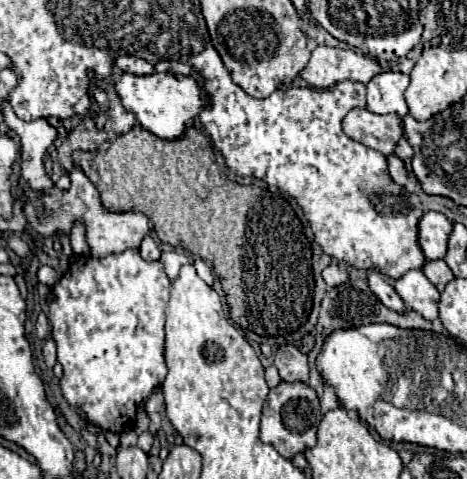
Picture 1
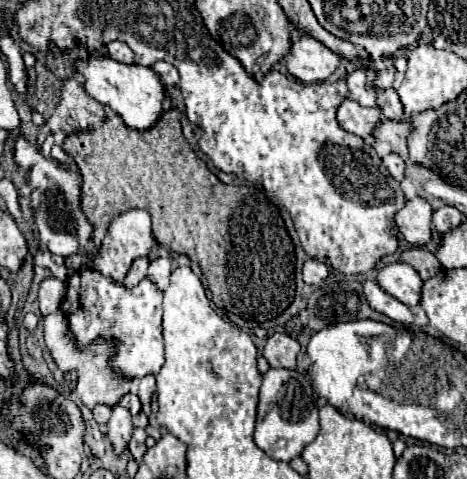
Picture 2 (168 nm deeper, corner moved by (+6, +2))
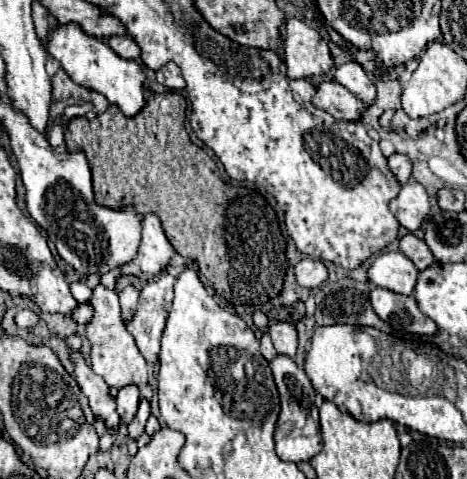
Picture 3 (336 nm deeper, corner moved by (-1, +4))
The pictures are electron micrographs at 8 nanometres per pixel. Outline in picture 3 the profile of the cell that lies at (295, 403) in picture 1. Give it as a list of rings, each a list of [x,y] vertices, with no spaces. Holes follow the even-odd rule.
[[[275,356],[271,362],[273,378],[279,388],[279,398],[281,398],[281,414],[279,414],[279,424],[275,430],[275,450],[281,460],[289,462],[309,462],[313,456],[321,452],[321,430],[319,430],[319,410],[315,406],[315,390],[311,386],[311,380],[299,368],[289,356]]]

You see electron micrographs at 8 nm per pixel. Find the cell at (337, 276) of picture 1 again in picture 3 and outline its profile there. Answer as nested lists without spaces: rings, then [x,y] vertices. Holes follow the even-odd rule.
[[[303,258],[297,266],[295,266],[295,278],[303,288],[317,288],[327,280],[327,268],[323,266],[323,262],[319,260],[311,260],[311,258]]]

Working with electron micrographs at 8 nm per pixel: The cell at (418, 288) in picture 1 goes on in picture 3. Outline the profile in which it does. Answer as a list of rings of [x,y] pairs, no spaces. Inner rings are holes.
[[[401,252],[379,254],[367,270],[367,278],[371,284],[405,296],[413,294],[417,274],[417,268]]]

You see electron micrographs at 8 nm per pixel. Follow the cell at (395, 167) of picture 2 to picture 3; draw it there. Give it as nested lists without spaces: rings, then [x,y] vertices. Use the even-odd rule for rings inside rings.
[[[391,154],[387,158],[387,166],[393,172],[393,176],[399,180],[399,184],[405,184],[411,178],[411,162],[403,154]]]

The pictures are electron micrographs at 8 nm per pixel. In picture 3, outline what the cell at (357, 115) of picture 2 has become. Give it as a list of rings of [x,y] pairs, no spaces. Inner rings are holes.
[[[321,82],[315,88],[313,104],[325,112],[329,112],[337,120],[359,120],[359,112],[367,108],[355,94],[343,88],[339,82]]]

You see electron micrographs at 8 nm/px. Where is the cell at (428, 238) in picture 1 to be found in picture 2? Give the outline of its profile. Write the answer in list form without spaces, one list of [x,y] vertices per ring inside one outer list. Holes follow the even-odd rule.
[[[412,198],[396,212],[396,226],[412,246],[426,246],[432,240],[432,206],[424,198]]]

